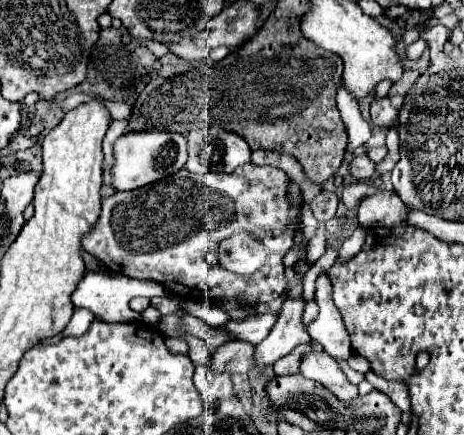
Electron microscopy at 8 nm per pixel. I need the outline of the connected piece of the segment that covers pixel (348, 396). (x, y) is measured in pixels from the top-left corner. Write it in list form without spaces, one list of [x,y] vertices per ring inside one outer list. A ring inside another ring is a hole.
[[[308,351],[302,357],[302,375],[328,387],[340,401],[350,403],[358,395],[358,387],[352,385],[340,365],[324,351]]]

